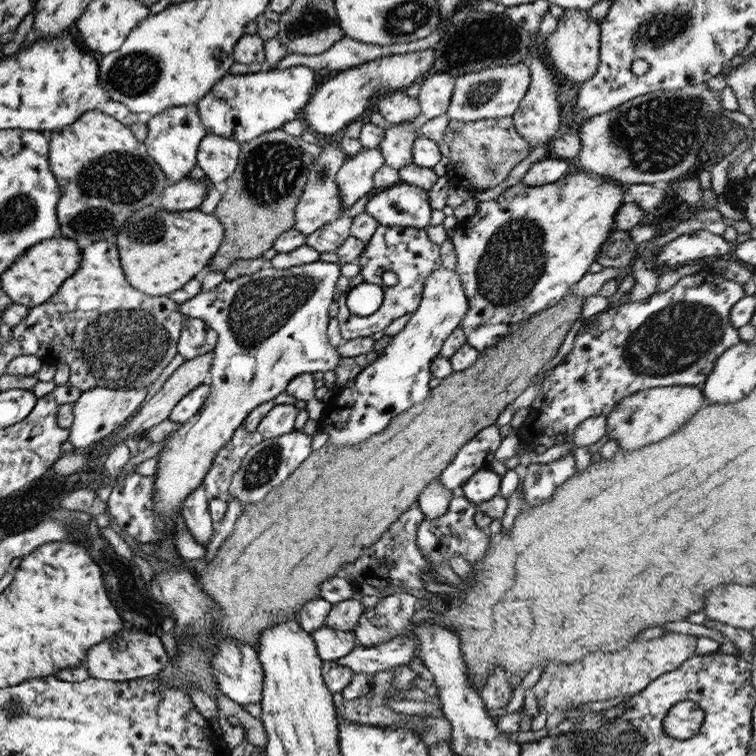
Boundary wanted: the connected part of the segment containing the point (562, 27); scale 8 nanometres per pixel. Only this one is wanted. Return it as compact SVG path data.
M564 9L561 20L558 21L556 31L546 38L546 52L552 60L554 71L562 79L575 84L586 82L597 72L599 59L599 38L601 28L599 21L588 17L587 11L578 9Z

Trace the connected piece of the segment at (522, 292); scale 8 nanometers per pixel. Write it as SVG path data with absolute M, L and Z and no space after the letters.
M573 167L557 182L528 187L521 180L495 200L478 202L474 216L460 223L450 234L458 260L455 271L469 300L468 312L459 324L468 344L481 352L513 334L531 316L558 304L589 272L590 265L597 262L616 213L627 200L623 193L624 186L618 182L606 182L598 176L590 176L582 168Z

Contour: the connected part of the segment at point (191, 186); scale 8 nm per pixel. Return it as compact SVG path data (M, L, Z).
M185 178L164 190L160 206L168 212L200 209L207 197L206 182Z

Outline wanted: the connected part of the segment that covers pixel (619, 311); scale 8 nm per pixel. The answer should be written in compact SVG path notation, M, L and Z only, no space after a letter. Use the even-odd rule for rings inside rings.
M694 274L683 276L668 290L636 302L621 301L585 322L575 336L573 349L545 377L535 400L528 408L529 415L517 428L525 446L534 450L537 446L552 449L562 442L573 443L575 428L590 416L605 416L617 407L625 396L654 387L676 385L696 386L704 384L712 372L716 359L741 342L738 329L731 323L732 306L745 294L743 285L718 274Z

